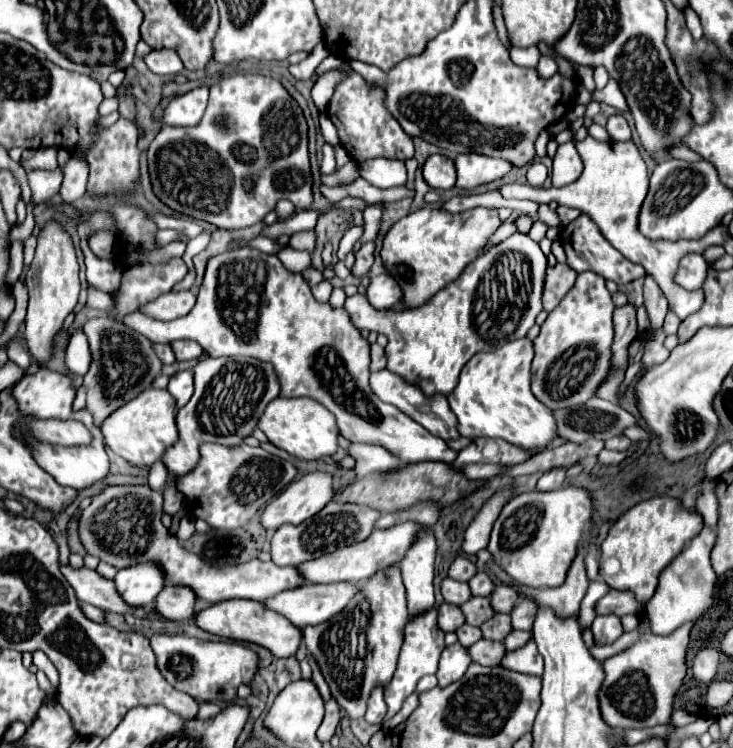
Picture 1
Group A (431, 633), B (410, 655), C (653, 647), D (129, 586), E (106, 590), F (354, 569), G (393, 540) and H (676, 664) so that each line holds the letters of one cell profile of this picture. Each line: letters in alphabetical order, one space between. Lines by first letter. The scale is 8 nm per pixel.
A B
C H
D
E
F G

